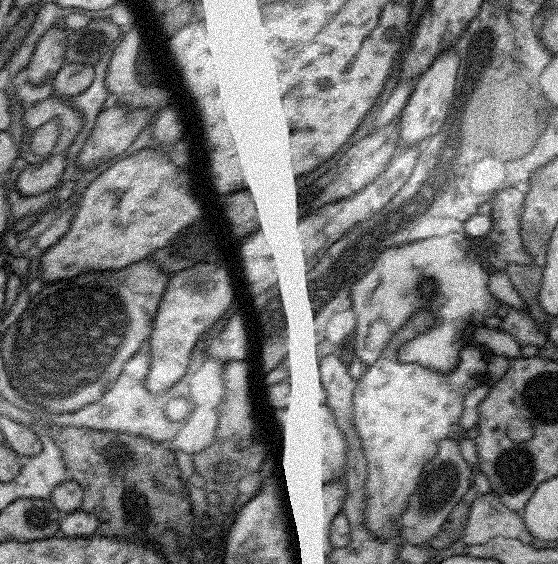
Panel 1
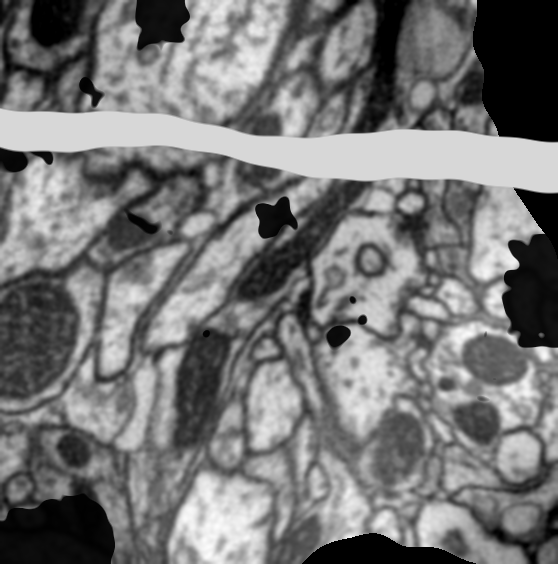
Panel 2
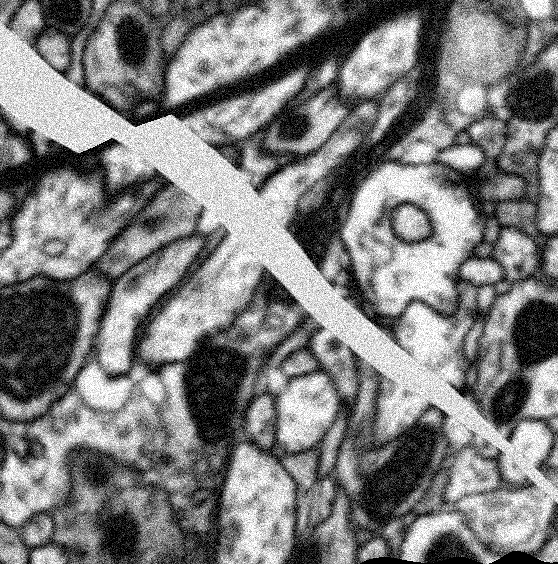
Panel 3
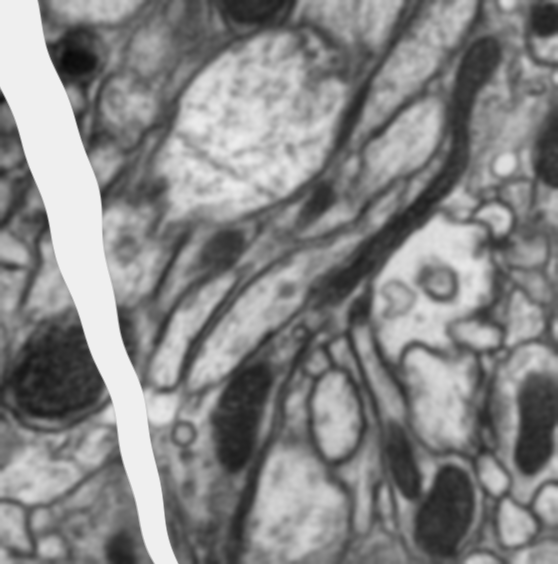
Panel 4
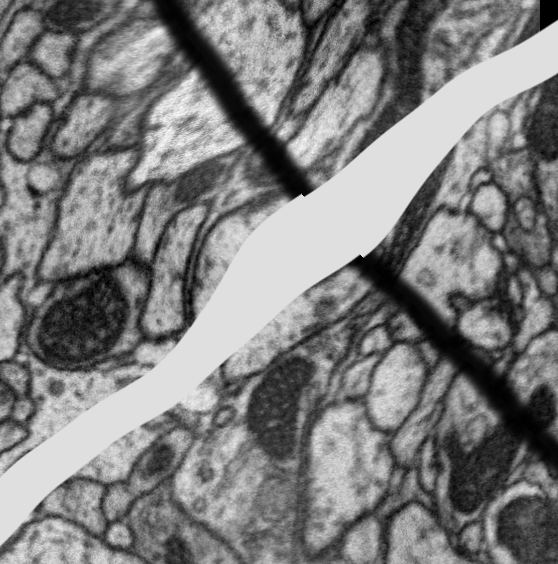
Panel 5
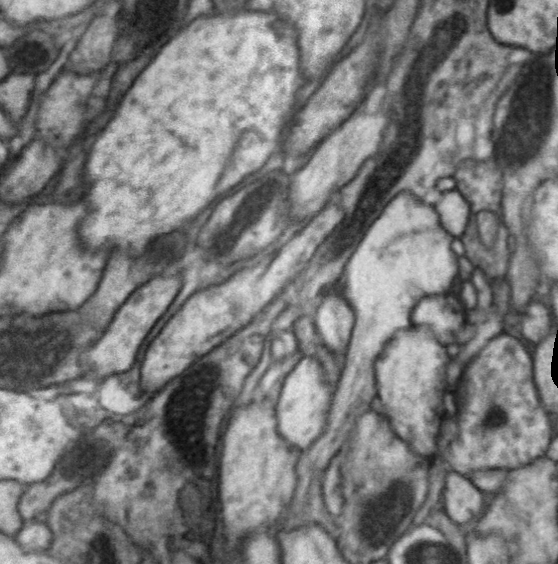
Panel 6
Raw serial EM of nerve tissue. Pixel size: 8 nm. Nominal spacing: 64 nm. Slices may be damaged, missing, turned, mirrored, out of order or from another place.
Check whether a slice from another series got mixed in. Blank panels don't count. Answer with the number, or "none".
none

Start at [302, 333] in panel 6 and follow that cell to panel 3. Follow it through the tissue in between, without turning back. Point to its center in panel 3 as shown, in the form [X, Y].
[331, 344]

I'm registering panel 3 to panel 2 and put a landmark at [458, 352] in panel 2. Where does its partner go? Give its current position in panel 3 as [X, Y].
[509, 323]

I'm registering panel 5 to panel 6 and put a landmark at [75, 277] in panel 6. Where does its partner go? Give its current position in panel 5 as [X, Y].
[116, 233]

